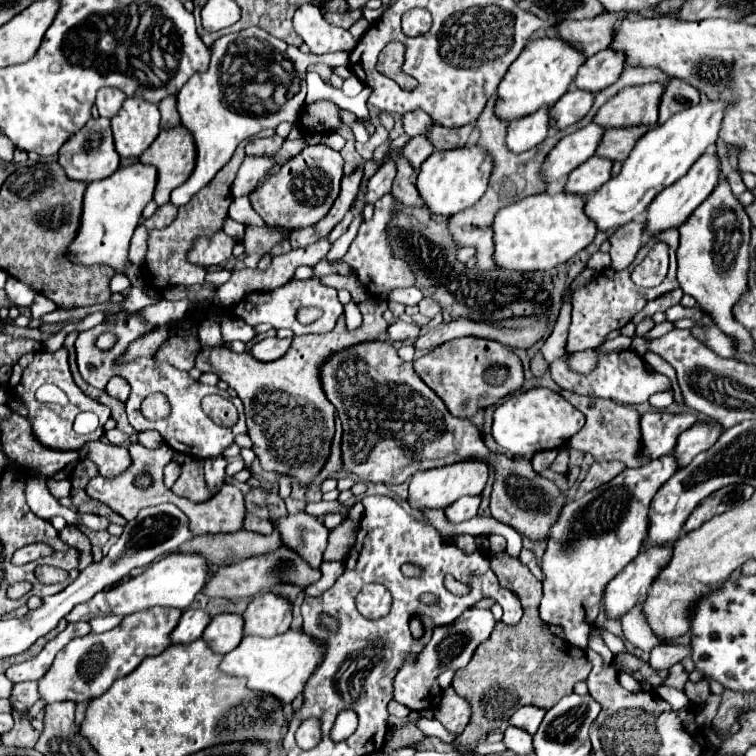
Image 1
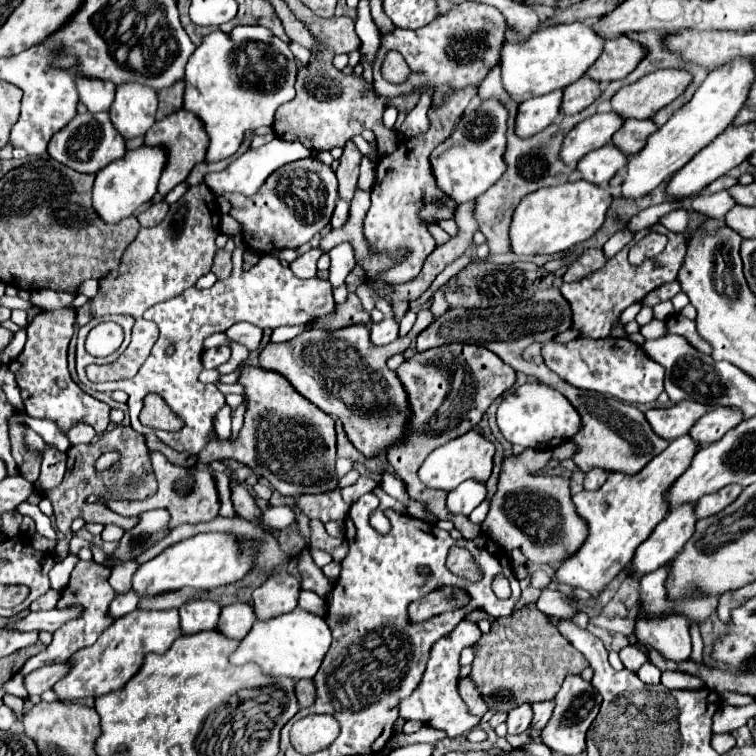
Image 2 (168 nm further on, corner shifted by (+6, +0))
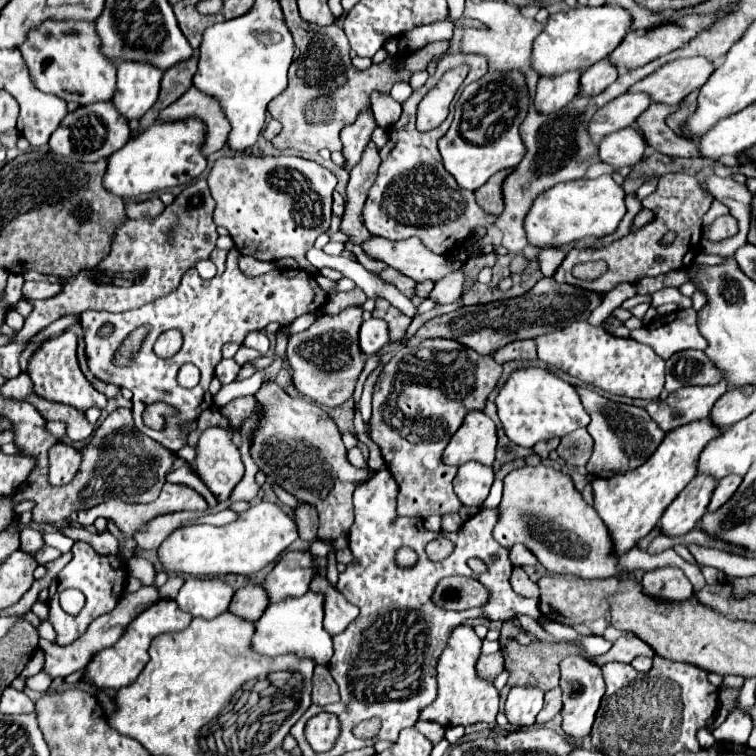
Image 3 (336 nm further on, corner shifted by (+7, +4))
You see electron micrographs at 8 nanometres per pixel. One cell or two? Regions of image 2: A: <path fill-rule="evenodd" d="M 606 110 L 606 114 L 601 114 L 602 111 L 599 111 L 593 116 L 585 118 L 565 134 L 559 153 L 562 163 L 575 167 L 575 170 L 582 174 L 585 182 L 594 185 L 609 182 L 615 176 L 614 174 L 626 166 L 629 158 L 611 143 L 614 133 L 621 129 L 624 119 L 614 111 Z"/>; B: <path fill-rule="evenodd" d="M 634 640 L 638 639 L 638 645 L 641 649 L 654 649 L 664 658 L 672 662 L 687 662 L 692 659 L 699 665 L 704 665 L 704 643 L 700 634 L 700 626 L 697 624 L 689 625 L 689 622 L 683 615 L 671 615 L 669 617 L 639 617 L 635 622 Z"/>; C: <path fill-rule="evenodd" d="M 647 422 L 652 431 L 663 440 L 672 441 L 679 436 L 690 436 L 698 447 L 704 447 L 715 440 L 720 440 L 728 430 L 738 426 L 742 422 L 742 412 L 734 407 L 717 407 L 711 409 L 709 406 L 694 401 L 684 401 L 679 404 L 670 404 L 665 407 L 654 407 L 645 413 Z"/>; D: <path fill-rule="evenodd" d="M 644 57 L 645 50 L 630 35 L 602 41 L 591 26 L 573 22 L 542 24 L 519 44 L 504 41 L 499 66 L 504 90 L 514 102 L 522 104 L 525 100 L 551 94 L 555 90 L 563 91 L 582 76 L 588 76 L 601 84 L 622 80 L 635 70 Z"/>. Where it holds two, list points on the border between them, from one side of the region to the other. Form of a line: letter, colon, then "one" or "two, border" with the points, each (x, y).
A: two, border (610, 143), (592, 149), (575, 166)
B: two, border (689, 625), (688, 630), (691, 642), (689, 656), (691, 658)
C: two, border (710, 408), (689, 428), (687, 435)
D: two, border (604, 41), (600, 55), (587, 69), (584, 73), (585, 75)

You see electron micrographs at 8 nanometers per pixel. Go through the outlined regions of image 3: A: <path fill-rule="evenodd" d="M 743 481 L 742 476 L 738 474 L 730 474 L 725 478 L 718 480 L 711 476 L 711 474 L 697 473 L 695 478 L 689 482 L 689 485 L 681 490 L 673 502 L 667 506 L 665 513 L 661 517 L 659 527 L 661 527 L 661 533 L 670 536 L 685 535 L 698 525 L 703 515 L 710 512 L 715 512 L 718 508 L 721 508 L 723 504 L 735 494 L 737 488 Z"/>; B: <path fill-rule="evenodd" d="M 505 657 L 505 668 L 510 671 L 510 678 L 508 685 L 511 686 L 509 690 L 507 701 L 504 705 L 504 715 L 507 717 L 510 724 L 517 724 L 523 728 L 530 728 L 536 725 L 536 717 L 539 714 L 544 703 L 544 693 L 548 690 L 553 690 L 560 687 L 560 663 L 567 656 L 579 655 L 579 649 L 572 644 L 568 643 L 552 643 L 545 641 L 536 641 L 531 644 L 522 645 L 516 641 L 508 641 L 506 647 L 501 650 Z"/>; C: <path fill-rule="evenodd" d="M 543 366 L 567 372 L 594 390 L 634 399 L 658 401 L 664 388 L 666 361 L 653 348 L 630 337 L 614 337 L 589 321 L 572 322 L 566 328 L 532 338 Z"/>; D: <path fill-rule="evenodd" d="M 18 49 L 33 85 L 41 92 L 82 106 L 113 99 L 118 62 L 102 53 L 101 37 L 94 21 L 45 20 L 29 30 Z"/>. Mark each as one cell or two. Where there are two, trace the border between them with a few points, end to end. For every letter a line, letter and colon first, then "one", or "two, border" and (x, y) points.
A: two, border (718, 480), (709, 498), (708, 510)
B: two, border (511, 687), (513, 685), (532, 684), (543, 693)
C: one
D: one

